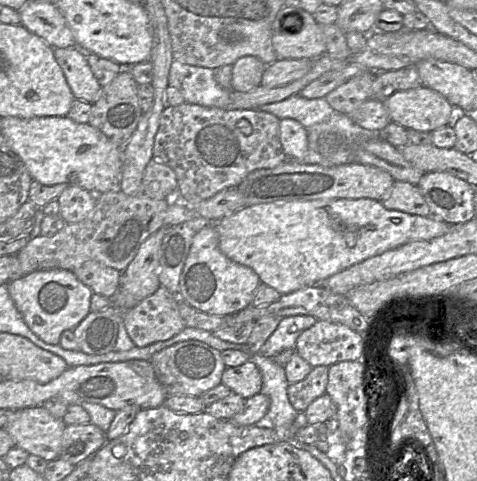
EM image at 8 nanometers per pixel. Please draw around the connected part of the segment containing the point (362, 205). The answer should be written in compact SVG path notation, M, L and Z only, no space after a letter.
M369 198L261 203L211 223L217 227L221 252L253 269L261 283L281 294L319 284L356 263L403 244L442 236L450 227L439 218L389 210L382 201Z

